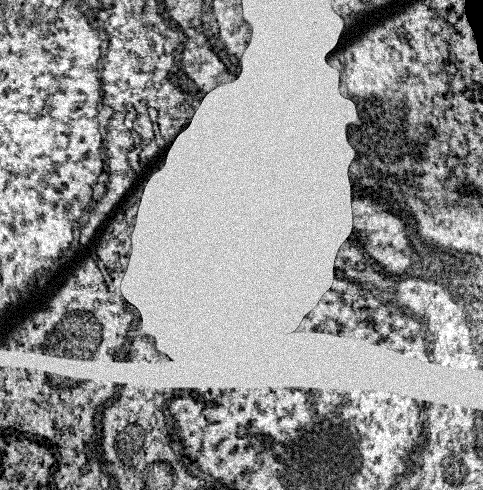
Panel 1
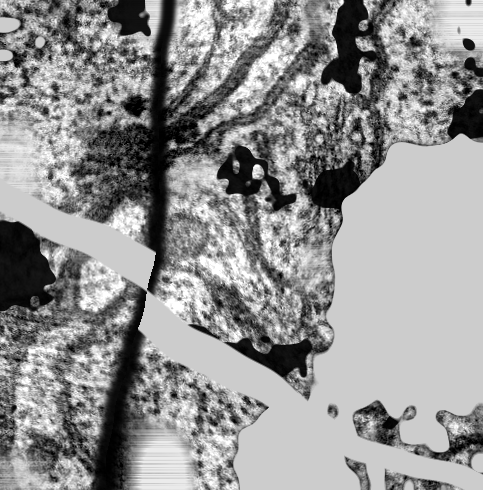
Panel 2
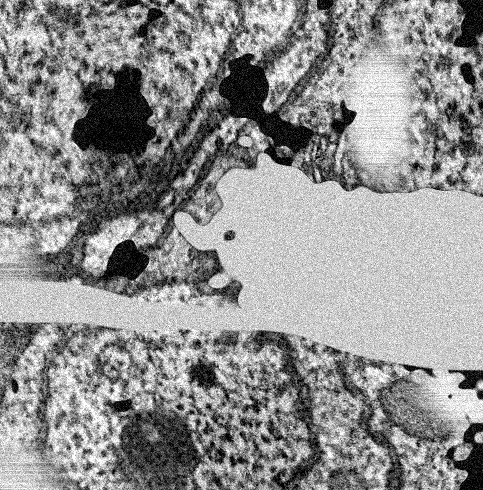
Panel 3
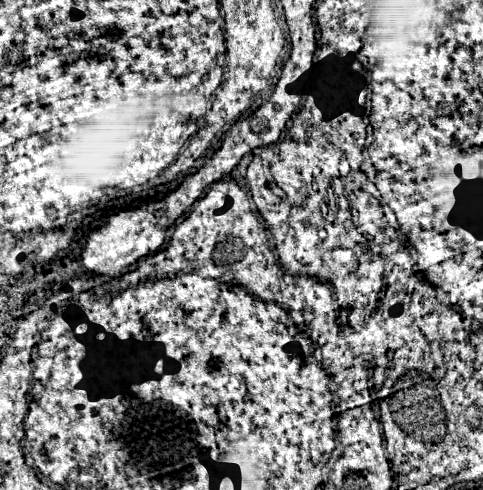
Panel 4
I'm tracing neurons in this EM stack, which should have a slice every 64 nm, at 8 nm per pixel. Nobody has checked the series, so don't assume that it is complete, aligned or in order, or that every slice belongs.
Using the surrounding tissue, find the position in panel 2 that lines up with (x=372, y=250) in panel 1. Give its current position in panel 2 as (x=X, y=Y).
(x=115, y=293)

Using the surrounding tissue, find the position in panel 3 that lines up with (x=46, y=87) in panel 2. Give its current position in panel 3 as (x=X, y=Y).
(x=32, y=50)

